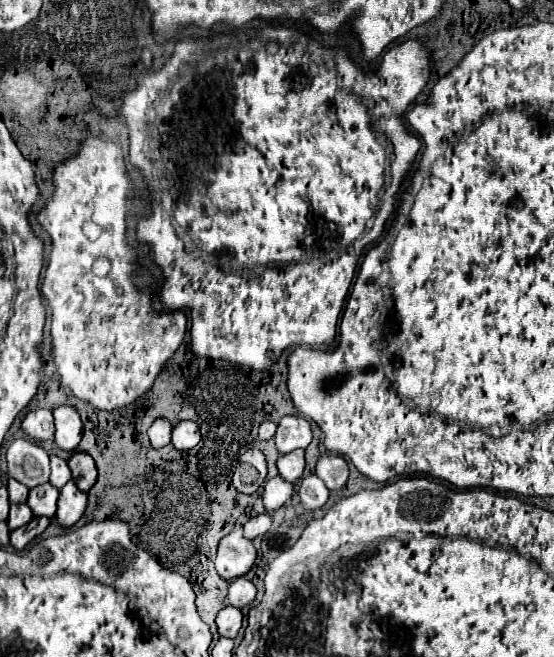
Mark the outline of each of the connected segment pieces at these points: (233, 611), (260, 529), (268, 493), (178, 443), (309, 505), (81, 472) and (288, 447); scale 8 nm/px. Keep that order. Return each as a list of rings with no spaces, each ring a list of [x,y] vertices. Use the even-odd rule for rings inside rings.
[[[226,606],[218,612],[216,616],[216,624],[218,624],[218,632],[224,638],[236,638],[238,630],[242,626],[242,612],[238,608]]]
[[[260,514],[260,516],[254,516],[250,518],[246,524],[244,524],[244,536],[254,540],[256,536],[262,536],[270,530],[272,526],[272,516],[270,514]]]
[[[276,476],[276,478],[272,478],[272,480],[266,482],[262,500],[264,500],[266,510],[274,512],[274,510],[282,508],[292,496],[294,496],[294,484],[290,484],[290,482],[282,480],[280,476]]]
[[[182,420],[172,428],[172,446],[176,450],[190,450],[200,442],[198,424],[192,420]]]
[[[310,474],[302,480],[302,484],[298,488],[298,494],[300,494],[300,500],[302,500],[306,510],[322,508],[328,500],[328,488],[324,486],[322,480],[318,480],[316,474]]]
[[[74,452],[68,460],[68,466],[72,470],[72,480],[76,482],[76,486],[82,492],[88,492],[94,486],[96,476],[98,476],[92,456],[86,452]]]
[[[282,416],[274,440],[280,454],[288,454],[296,448],[306,448],[312,442],[308,420],[302,416]]]

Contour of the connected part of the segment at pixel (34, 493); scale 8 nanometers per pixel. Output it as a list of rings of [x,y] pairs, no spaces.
[[[46,482],[46,484],[40,484],[30,490],[28,506],[32,508],[34,516],[52,518],[56,514],[56,500],[58,500],[58,490]]]

